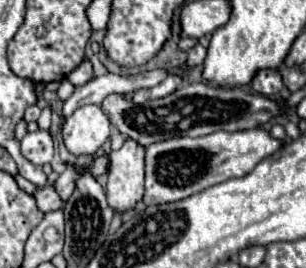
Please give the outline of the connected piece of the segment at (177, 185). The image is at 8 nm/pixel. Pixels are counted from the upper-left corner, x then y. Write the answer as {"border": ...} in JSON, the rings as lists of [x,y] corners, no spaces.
{"border":[[[263,127],[237,131],[237,133],[211,133],[205,137],[173,137],[169,141],[153,143],[145,149],[145,205],[161,205],[171,201],[181,201],[191,197],[207,187],[223,183],[233,177],[243,177],[253,171],[253,167],[277,153],[285,145],[283,139],[271,137],[271,133]]]}

